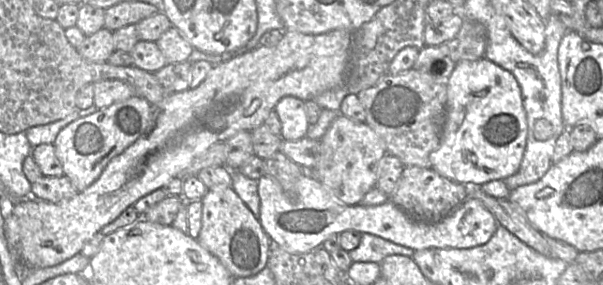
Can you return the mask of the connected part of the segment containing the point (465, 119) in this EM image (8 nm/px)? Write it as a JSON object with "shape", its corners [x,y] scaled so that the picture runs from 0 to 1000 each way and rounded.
{"shape":[[[804,204],[758,218],[741,291],[740,418],[730,505],[713,547],[715,582],[731,618],[773,653],[798,653],[816,632],[836,632],[861,596],[874,467],[872,393],[854,270]]]}

